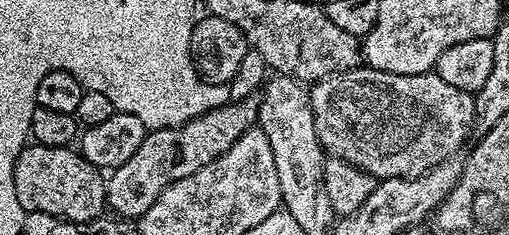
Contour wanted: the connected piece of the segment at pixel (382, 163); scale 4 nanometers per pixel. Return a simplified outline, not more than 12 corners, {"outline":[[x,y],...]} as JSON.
{"outline":[[369,67],[309,86],[323,150],[375,179],[455,156],[474,94]]}

